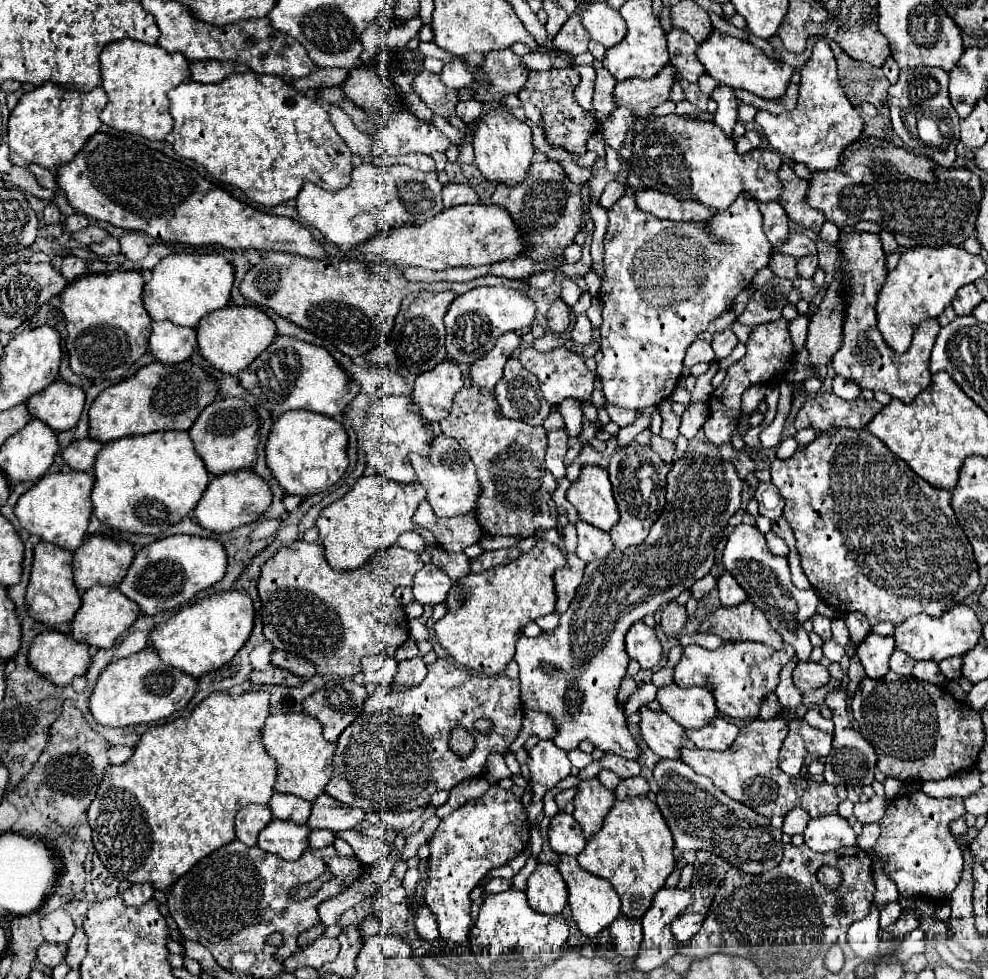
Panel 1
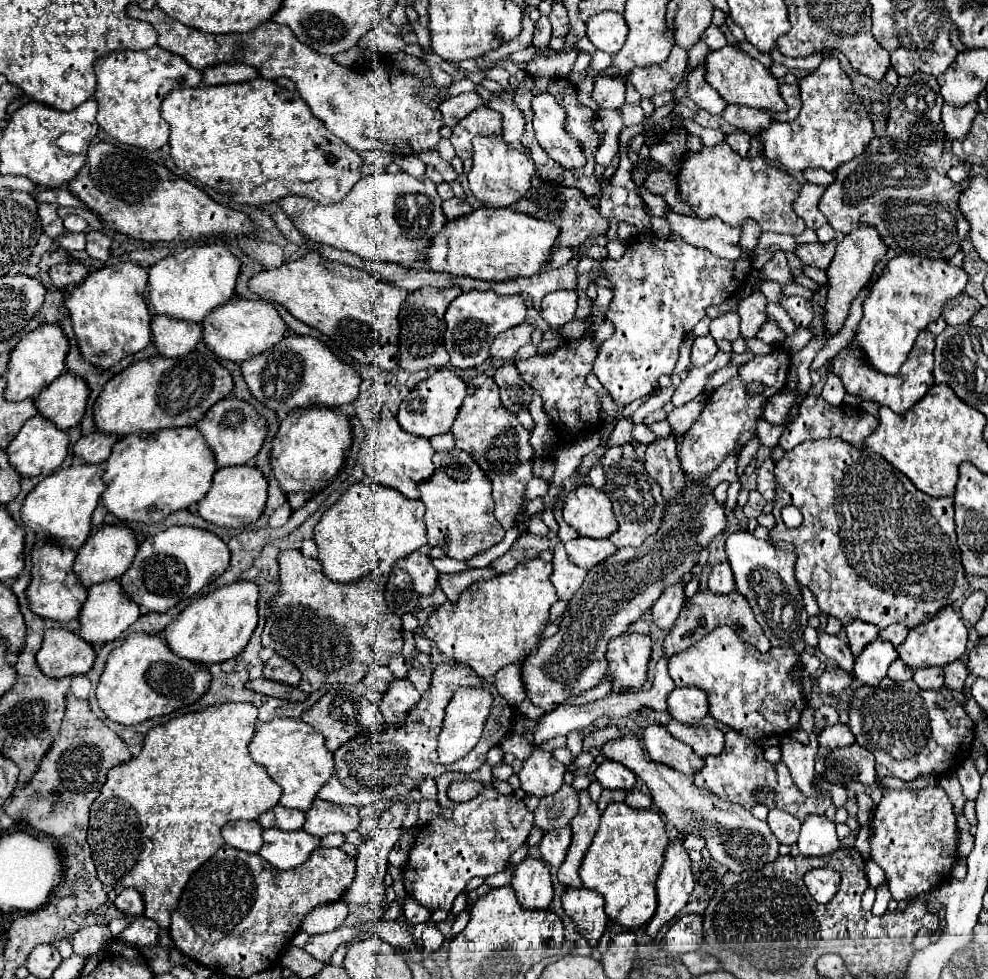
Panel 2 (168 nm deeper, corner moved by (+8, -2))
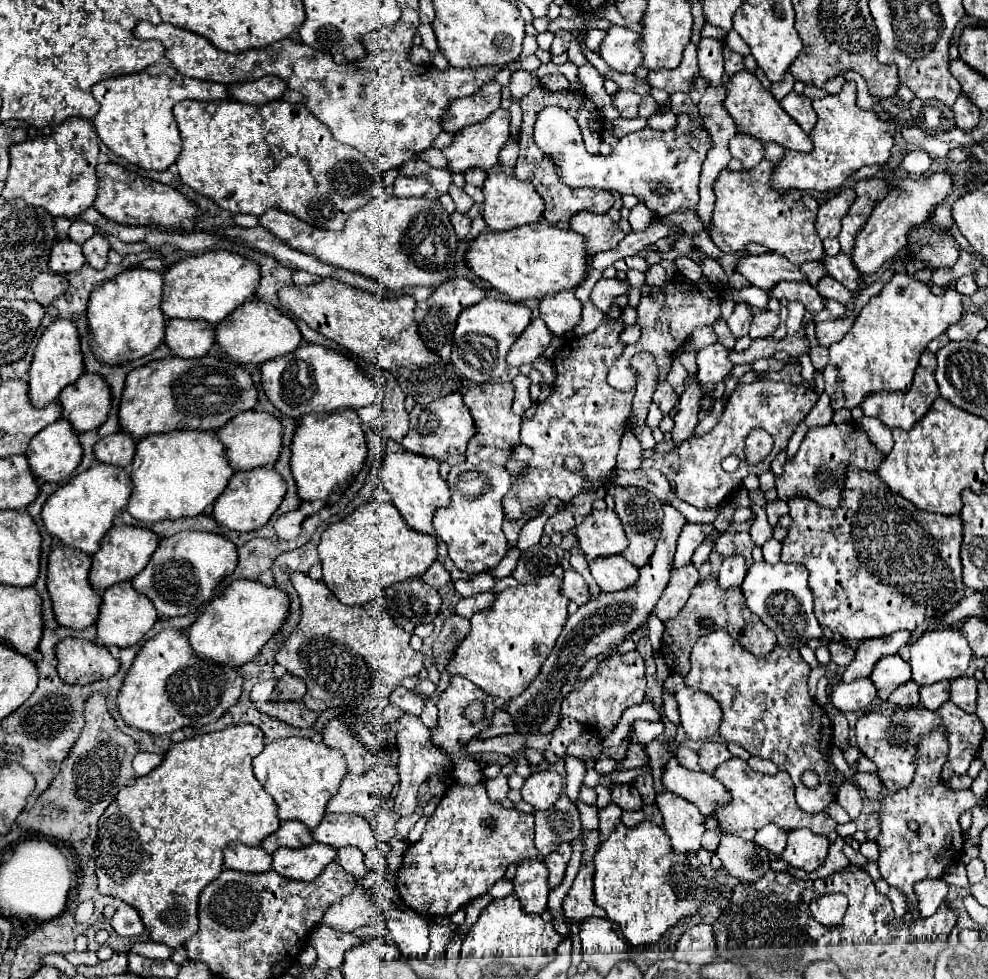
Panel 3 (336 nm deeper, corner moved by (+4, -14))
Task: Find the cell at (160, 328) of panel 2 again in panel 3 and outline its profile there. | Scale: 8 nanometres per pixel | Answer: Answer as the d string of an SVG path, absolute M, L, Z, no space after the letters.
M167 320L165 344L173 356L179 358L201 358L215 344L215 326L205 320Z

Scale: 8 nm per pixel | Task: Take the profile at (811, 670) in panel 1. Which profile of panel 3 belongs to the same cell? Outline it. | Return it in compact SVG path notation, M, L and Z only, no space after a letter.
M869 678L831 684L831 704L841 712L869 710L869 706L873 706L875 700L877 700L877 688Z

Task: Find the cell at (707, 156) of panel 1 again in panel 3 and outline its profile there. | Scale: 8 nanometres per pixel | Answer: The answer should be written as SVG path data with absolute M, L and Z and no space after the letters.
M763 160L757 168L753 170L743 170L743 172L731 172L731 170L723 170L719 180L715 180L715 210L713 210L713 228L711 228L711 240L715 242L715 246L721 252L739 252L743 250L747 244L755 242L759 246L769 248L775 254L785 256L787 260L791 260L793 264L805 264L805 262L817 262L823 258L823 244L821 238L815 232L815 218L817 218L817 200L809 194L809 192L777 192L771 184L769 178L753 178L751 172L763 174L763 172L773 172L773 164Z

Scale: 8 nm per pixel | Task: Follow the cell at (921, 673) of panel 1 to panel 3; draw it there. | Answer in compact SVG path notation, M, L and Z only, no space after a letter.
M941 680L931 686L921 686L921 704L927 710L937 710L947 700L949 700L949 682Z

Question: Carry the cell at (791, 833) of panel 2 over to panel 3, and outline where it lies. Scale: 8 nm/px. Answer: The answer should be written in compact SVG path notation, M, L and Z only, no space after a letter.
M769 824L755 834L753 842L765 848L769 854L781 854L785 850L785 836L787 832L781 832L781 828L777 828L775 824Z

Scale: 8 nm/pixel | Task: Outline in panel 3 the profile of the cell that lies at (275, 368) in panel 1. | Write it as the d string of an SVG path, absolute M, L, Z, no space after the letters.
M301 344L297 350L261 364L261 382L273 406L281 410L285 416L291 416L295 420L301 420L305 414L315 414L315 412L333 412L343 408L359 410L363 406L373 404L379 398L377 384L371 378L367 378L365 372L351 358L317 344Z

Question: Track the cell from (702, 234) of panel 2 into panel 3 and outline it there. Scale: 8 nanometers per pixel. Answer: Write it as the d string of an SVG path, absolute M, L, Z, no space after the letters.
M773 252L743 258L737 266L737 272L765 292L769 292L775 284L783 280L791 280L791 282L805 280L805 274L799 270L797 264L791 264L789 260L785 260L785 256Z

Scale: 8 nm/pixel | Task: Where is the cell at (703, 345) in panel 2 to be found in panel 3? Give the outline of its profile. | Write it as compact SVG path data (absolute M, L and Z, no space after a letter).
M715 342L697 352L699 366L699 382L701 384L719 384L733 370L733 362L729 360L729 348Z

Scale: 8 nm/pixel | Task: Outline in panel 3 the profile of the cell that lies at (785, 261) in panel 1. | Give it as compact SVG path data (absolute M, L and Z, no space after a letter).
M811 262L811 264L803 264L803 266L799 266L803 272L805 272L805 276L807 276L807 282L809 284L817 284L823 276L827 276L827 272L825 272L825 268L819 264L819 262Z

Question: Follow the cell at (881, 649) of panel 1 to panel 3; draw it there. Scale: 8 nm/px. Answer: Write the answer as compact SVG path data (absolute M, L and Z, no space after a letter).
M893 654L893 656L887 656L885 660L877 662L877 668L873 670L871 680L877 686L879 698L887 700L895 688L911 682L911 668L909 668L909 664L905 664L901 660L899 654Z

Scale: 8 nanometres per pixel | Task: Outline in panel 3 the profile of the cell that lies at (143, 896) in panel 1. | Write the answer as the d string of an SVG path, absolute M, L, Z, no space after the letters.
M125 902L115 910L115 916L111 918L111 926L119 936L129 936L129 938L141 936L145 932L141 916L137 914L137 910L133 906L129 906Z

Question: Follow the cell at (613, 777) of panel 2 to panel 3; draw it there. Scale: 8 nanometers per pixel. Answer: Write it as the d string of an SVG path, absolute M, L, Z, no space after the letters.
M627 784L613 786L611 796L613 796L613 804L617 804L621 810L641 810L643 808L641 794Z

